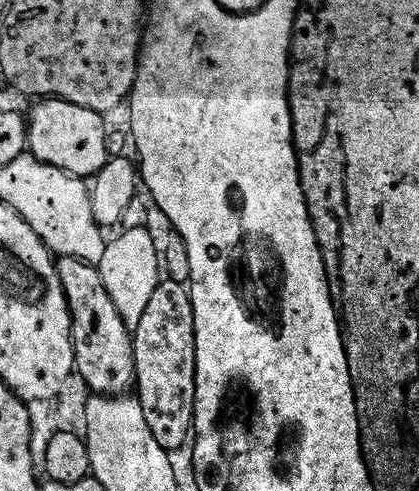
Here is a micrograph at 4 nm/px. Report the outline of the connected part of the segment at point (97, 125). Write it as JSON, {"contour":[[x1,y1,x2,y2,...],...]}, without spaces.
{"contour":[[47,97,36,103,39,104,32,109,31,115,26,116,29,154,45,165,53,165,74,175,76,179,90,180,106,165,109,158,104,116,93,109,73,105,64,99]]}

